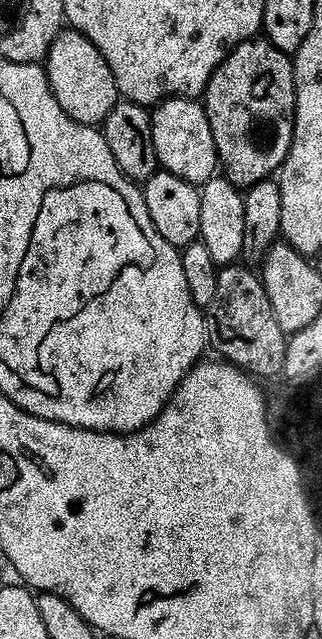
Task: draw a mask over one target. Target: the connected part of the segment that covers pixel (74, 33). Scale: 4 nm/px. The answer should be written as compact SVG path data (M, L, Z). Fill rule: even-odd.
M66 29L58 36L48 54L46 70L58 105L62 105L74 121L103 124L116 104L121 102L122 96L106 57L102 57L100 50L81 31Z

